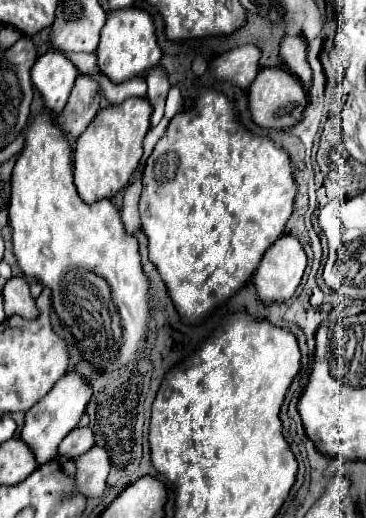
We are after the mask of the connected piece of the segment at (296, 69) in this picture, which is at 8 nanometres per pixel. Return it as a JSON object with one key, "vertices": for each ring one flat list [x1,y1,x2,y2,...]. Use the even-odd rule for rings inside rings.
{"vertices":[[284,35,280,41,280,57,284,59,286,67,304,83,304,87,308,87,312,71,306,61,306,41,300,35]]}

